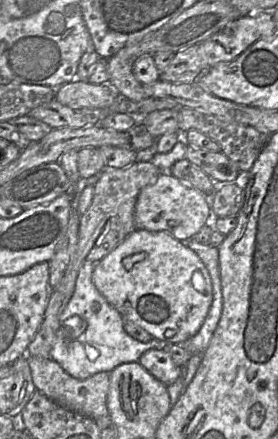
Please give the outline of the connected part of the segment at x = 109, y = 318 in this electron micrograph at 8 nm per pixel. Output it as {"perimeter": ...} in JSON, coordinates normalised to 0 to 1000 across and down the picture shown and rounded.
{"perimeter":[[[302,597],[295,601],[295,606],[288,608],[284,622],[281,622],[277,636],[273,636],[273,645],[270,645],[263,672],[255,674],[245,692],[237,695],[234,704],[227,706],[227,711],[216,720],[216,747],[205,754],[201,777],[180,800],[180,815],[191,818],[198,825],[205,825],[248,854],[255,854],[259,859],[284,863],[284,866],[313,863],[356,847],[396,850],[410,838],[417,838],[421,834],[446,829],[446,827],[496,825],[507,809],[540,795],[579,795],[579,797],[601,800],[604,786],[626,786],[626,781],[604,781],[604,779],[576,777],[565,772],[543,772],[532,779],[504,779],[504,777],[475,770],[468,763],[460,763],[446,749],[450,731],[446,731],[439,718],[428,713],[428,708],[421,704],[414,704],[378,681],[378,677],[349,661],[349,656],[338,649],[335,638],[331,638],[338,608],[342,608],[342,601],[331,597]]]}

